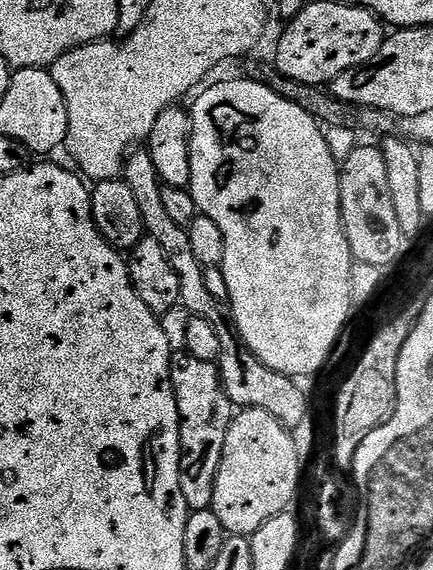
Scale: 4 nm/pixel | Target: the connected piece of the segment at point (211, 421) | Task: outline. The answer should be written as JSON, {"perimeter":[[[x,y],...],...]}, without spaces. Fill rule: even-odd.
{"perimeter":[[[180,353],[172,361],[172,388],[180,414],[180,484],[192,511],[207,511],[214,497],[214,481],[226,445],[226,433],[234,418],[234,405],[224,391],[216,363]]]}

